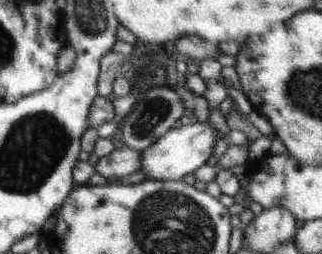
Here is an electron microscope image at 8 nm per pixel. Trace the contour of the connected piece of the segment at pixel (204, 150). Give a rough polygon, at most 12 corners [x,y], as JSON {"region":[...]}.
{"region":[[210,123],[171,128],[142,151],[140,172],[183,180],[221,141]]}

